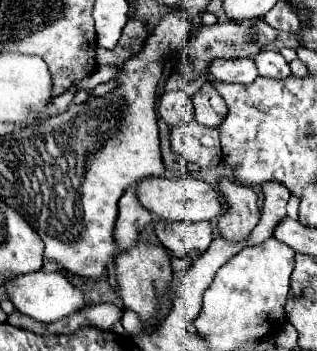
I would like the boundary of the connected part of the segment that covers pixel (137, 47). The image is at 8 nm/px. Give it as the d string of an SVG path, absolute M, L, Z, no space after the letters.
M140 18L128 20L126 26L124 26L124 34L120 36L120 42L114 46L114 50L104 50L104 48L96 50L96 62L98 64L120 66L144 48L146 38L148 38L146 22L140 20Z

